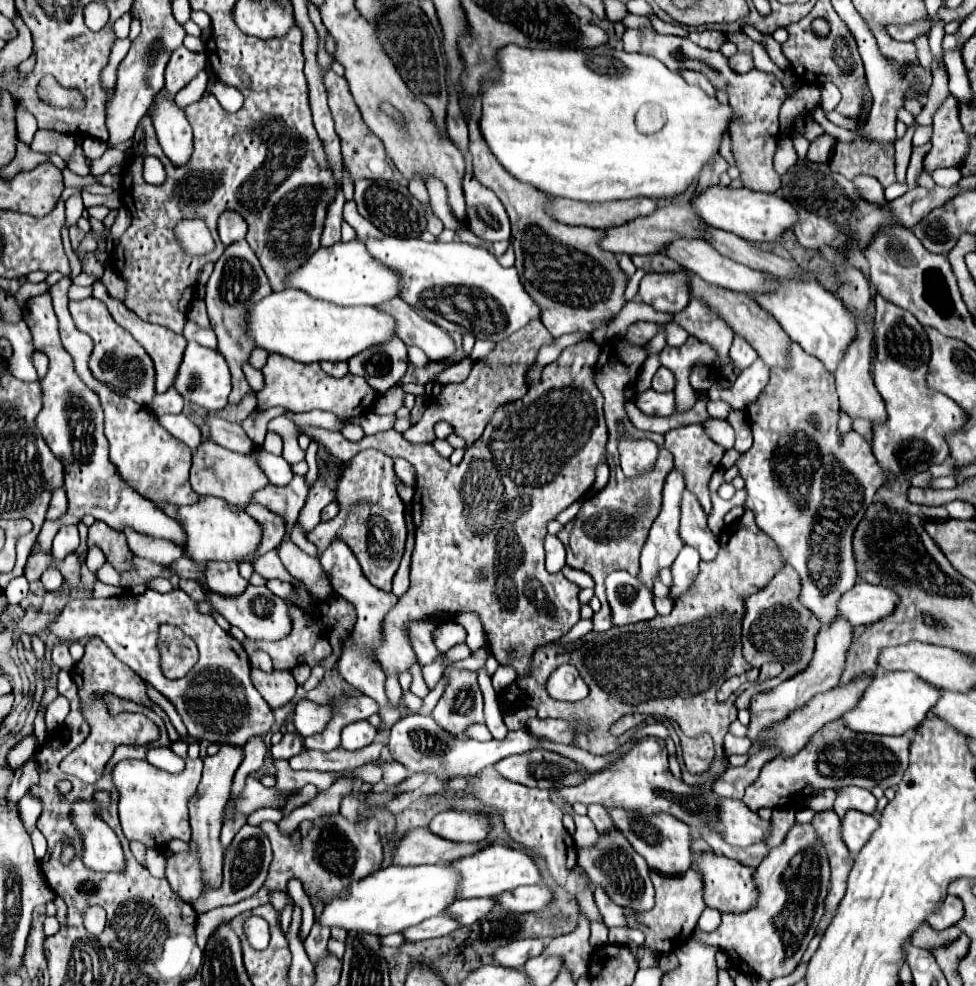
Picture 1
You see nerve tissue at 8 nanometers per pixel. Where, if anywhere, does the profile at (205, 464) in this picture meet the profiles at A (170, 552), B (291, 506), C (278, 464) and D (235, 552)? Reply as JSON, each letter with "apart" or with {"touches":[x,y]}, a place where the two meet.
{"A":"apart","B":{"touches":[257,490]},"C":{"touches":[261,468]},"D":{"touches":[222,499]}}

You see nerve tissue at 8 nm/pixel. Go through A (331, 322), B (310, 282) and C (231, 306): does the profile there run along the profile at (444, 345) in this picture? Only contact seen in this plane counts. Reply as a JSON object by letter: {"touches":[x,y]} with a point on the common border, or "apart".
{"A":{"touches":[391,317]},"B":{"touches":[388,301]},"C":"apart"}

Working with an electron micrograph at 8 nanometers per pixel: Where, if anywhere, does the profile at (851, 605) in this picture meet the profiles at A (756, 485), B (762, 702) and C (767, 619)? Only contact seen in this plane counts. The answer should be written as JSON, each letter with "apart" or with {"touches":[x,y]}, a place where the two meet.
{"A":{"touches":[841,597]},"B":{"touches":[846,620]},"C":"apart"}

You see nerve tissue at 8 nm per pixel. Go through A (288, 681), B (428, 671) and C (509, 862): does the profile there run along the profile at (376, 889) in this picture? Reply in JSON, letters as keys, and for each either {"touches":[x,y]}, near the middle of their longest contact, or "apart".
{"A":"apart","B":"apart","C":{"touches":[460,878]}}

